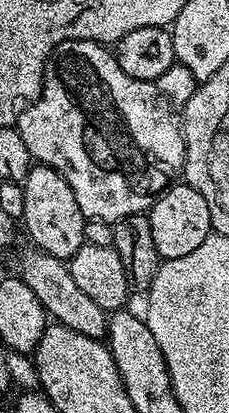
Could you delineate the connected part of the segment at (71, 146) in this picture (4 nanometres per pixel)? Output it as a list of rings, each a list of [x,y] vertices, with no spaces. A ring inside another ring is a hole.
[[[65,41],[51,51],[50,57],[46,61],[46,70],[42,76],[40,95],[19,112],[16,127],[24,138],[24,144],[28,146],[31,158],[37,164],[52,167],[66,180],[68,187],[72,187],[72,191],[76,195],[76,203],[80,203],[80,211],[86,218],[92,221],[113,223],[125,217],[131,217],[133,213],[146,213],[153,207],[158,194],[166,192],[175,178],[181,174],[182,164],[186,158],[186,144],[182,138],[181,111],[186,106],[186,101],[194,93],[195,88],[196,82],[192,71],[188,71],[188,67],[183,65],[175,63],[168,71],[164,71],[164,75],[151,81],[141,81],[140,79],[132,79],[123,71],[117,56],[108,51],[107,46],[99,45],[97,41]]]

